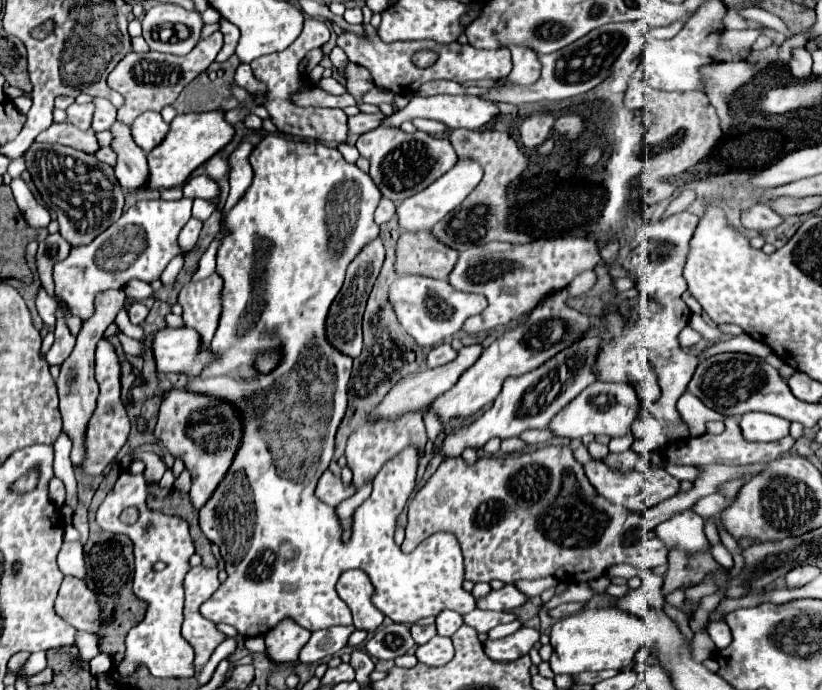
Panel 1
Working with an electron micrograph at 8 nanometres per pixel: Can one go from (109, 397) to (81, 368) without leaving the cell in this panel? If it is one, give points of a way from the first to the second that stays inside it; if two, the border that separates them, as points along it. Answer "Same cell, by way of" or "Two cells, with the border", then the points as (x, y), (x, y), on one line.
Two cells, with the border (87, 447), (85, 445), (87, 423), (90, 423), (91, 415), (94, 415), (99, 396), (99, 384), (95, 377), (95, 351), (98, 342), (103, 339)

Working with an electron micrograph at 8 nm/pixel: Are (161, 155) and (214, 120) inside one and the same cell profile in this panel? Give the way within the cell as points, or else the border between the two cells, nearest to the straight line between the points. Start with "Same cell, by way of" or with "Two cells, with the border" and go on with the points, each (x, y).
Same cell, by way of (172, 155), (192, 136)

